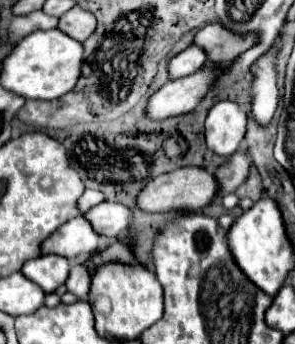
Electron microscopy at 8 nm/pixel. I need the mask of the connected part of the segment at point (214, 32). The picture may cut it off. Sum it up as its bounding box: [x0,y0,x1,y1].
[195,23,257,61]

